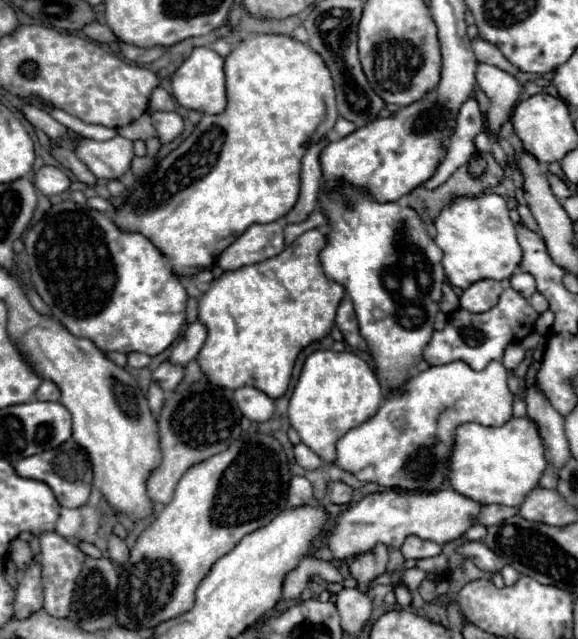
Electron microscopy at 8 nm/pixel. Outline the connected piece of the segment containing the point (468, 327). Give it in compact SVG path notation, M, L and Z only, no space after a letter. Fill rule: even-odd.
M506 287L504 293L500 295L500 301L490 311L470 313L466 309L456 309L454 313L450 313L446 327L442 331L434 331L432 341L424 349L424 359L430 365L442 365L462 359L472 369L480 371L490 361L502 359L504 349L510 343L518 343L526 335L530 335L534 331L536 319L538 313L532 309L532 305L524 297L520 297L520 293L516 293L512 287Z

